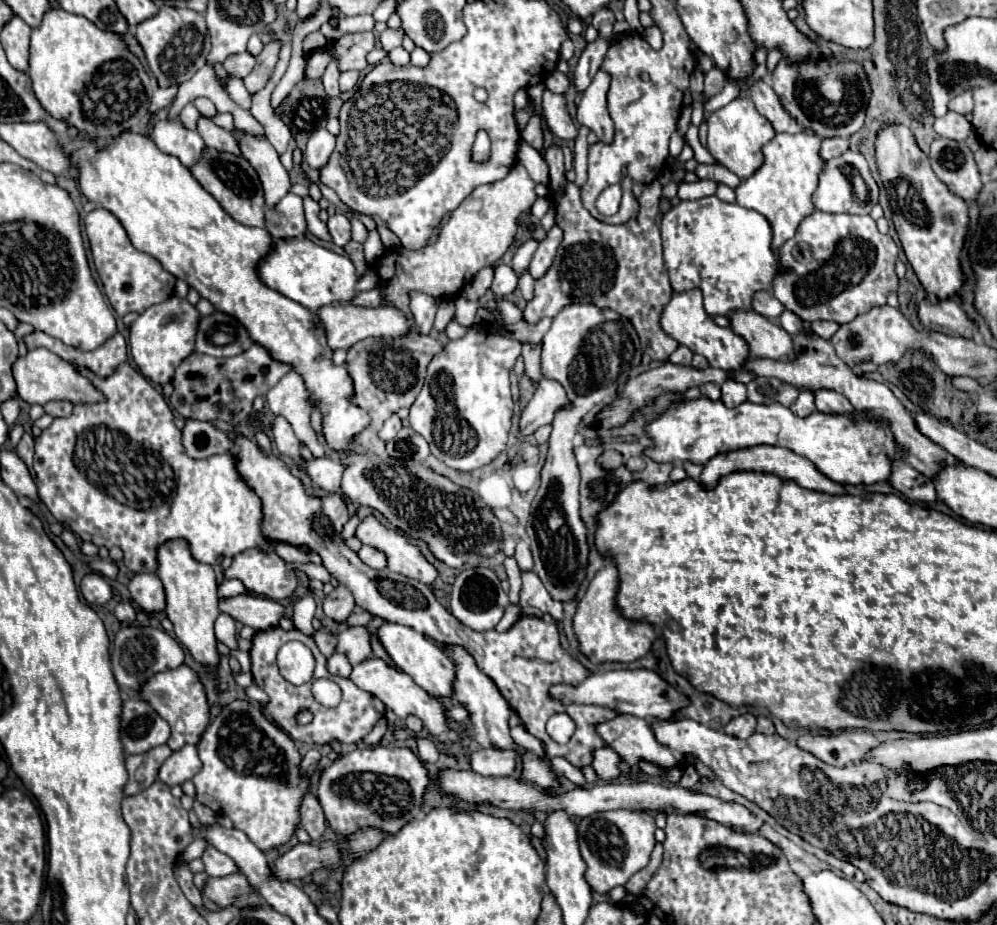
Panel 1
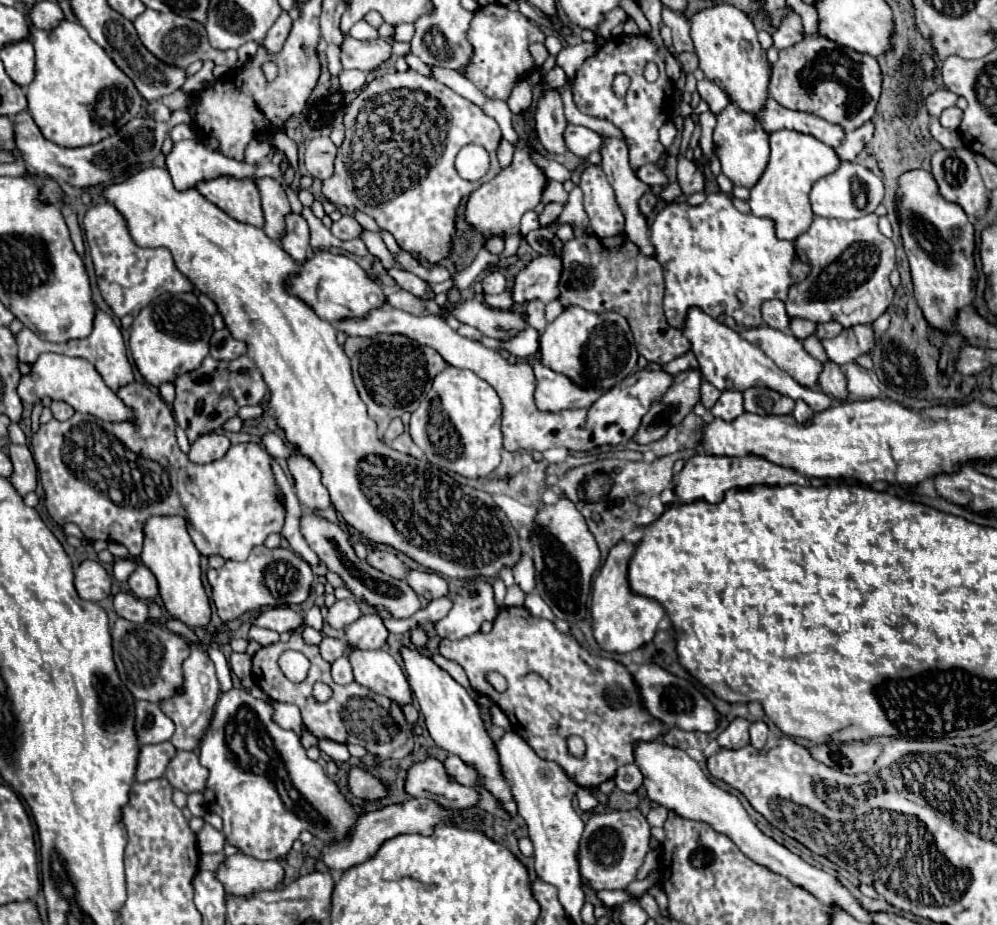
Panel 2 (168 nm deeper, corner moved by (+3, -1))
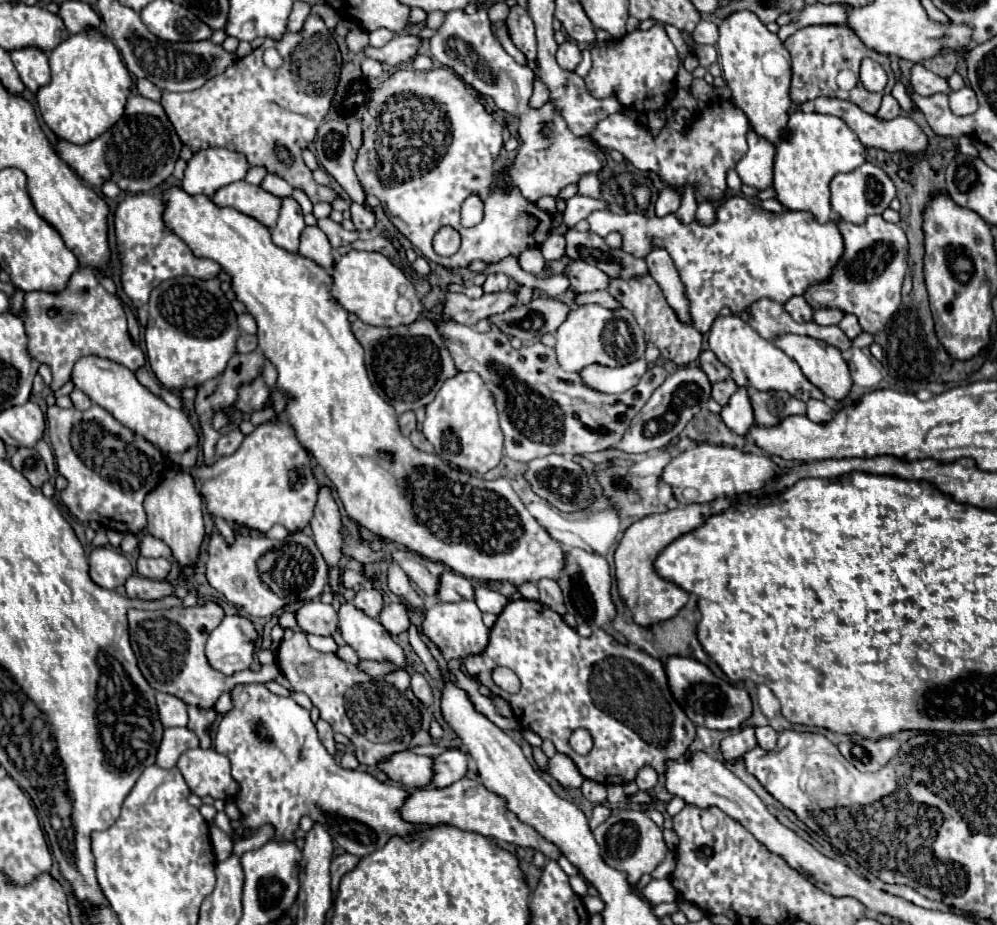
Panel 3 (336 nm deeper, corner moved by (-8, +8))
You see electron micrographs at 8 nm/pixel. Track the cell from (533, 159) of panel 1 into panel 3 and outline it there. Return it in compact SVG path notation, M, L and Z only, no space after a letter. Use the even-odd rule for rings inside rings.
M575 194L567 200L567 208L563 212L563 220L565 224L571 228L575 226L579 220L587 218L593 210L599 210L599 208L605 208L607 204L601 202L601 200L595 200L595 198L587 198L587 196L581 196L581 194Z

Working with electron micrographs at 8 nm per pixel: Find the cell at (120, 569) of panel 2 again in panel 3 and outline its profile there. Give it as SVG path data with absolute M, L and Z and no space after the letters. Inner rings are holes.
M145 534L145 538L141 540L139 544L139 554L145 556L145 558L157 558L157 556L163 556L163 558L171 558L171 550L167 544L163 544L161 540L157 540L155 536L151 534Z

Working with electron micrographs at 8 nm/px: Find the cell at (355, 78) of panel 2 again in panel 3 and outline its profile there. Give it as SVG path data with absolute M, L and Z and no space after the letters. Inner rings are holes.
M365 58L365 60L361 62L361 70L363 70L363 74L367 74L367 76L371 76L371 78L379 78L379 76L383 74L381 64L379 64L377 60L369 60L369 58Z

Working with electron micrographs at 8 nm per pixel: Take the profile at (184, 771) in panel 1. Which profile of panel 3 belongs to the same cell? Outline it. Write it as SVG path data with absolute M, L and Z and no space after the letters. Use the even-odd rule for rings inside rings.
M191 748L181 754L177 768L181 770L187 786L197 796L213 796L221 800L233 800L237 784L231 778L229 758L213 748Z

